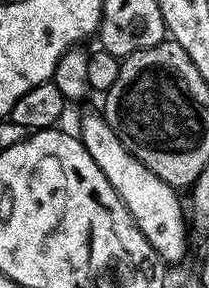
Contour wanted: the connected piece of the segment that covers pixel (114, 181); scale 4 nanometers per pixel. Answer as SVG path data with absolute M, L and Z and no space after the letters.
M104 114L83 116L79 138L81 144L87 149L87 153L91 153L91 161L95 161L95 165L99 165L99 169L103 169L103 177L107 177L107 181L111 181L111 189L115 189L115 193L119 193L119 197L123 201L127 213L131 213L139 233L143 233L143 237L147 237L151 249L155 249L161 262L166 265L179 262L185 255L187 211L183 206L182 196L181 199L177 196L180 195L178 188L167 185L167 181L155 177L155 173L151 173L151 169L147 169L147 165L143 165L143 161L139 161L139 157L130 153L123 145L123 141L119 141L119 137L115 137L115 129L111 129Z

